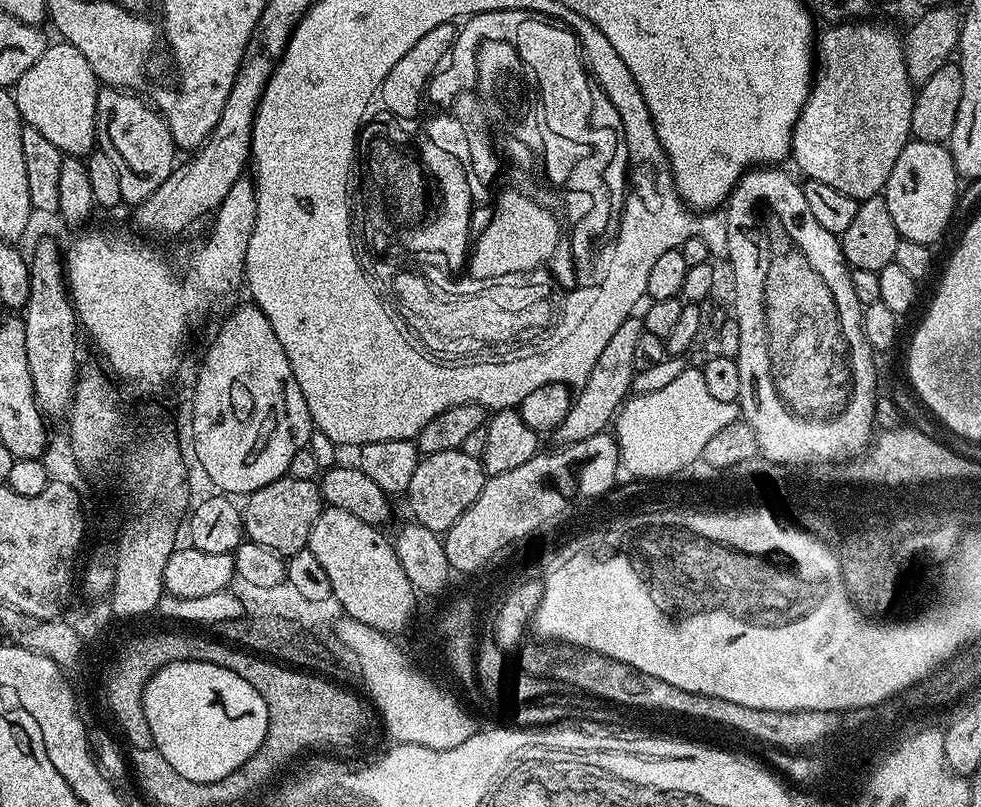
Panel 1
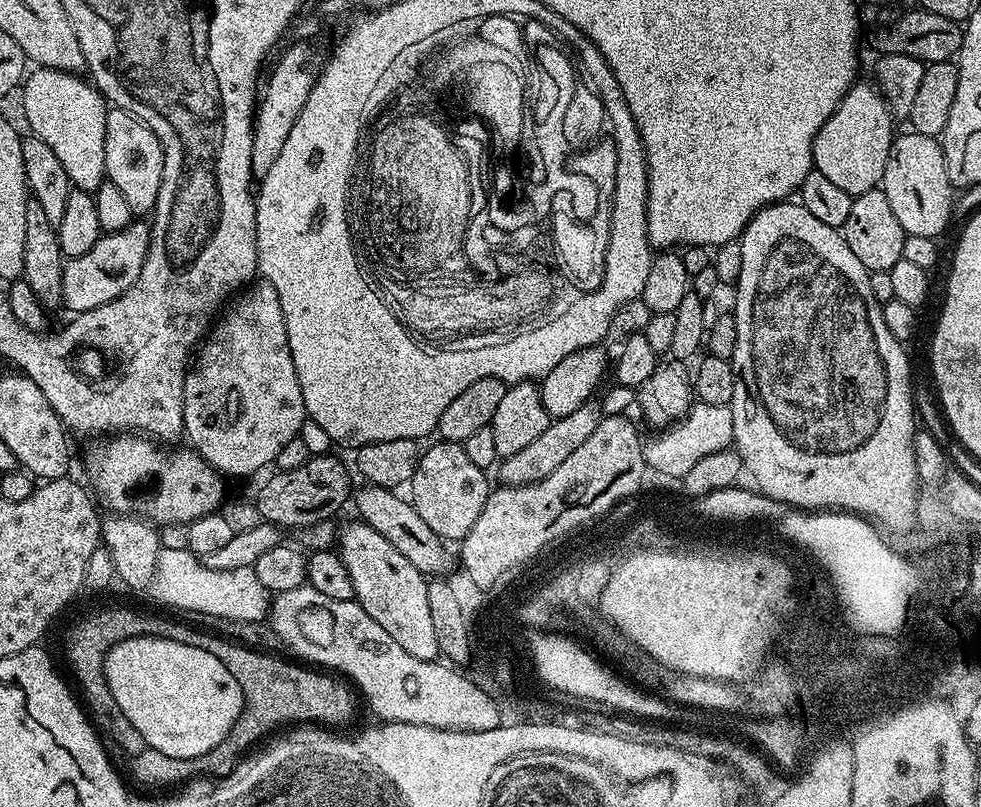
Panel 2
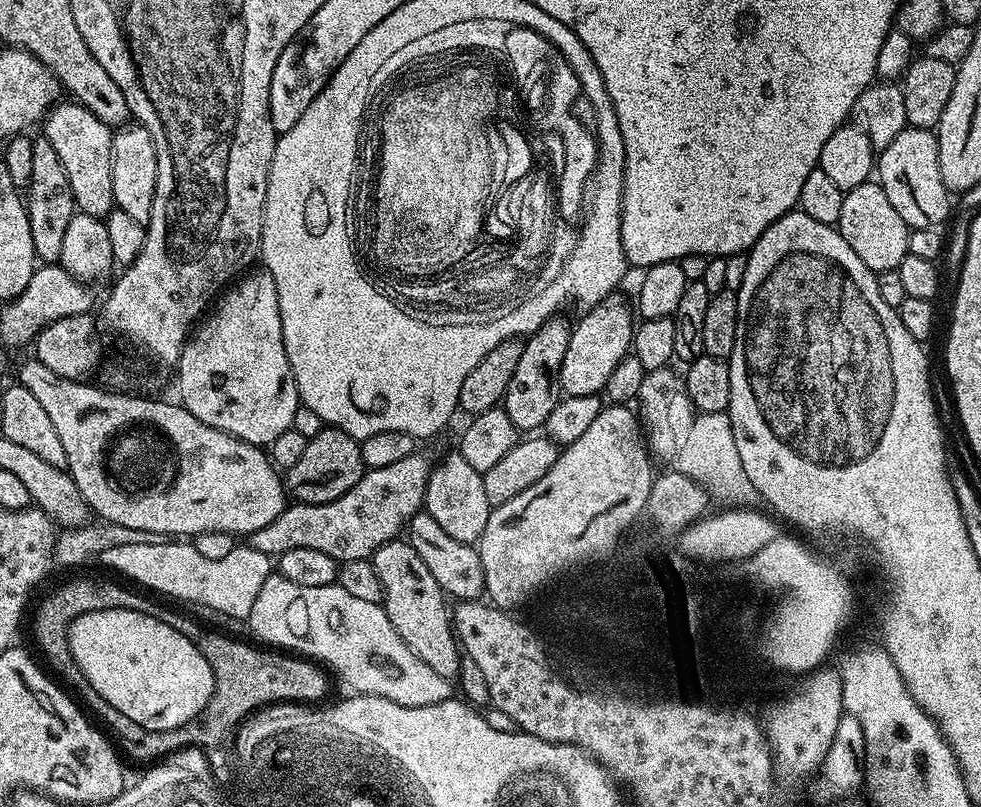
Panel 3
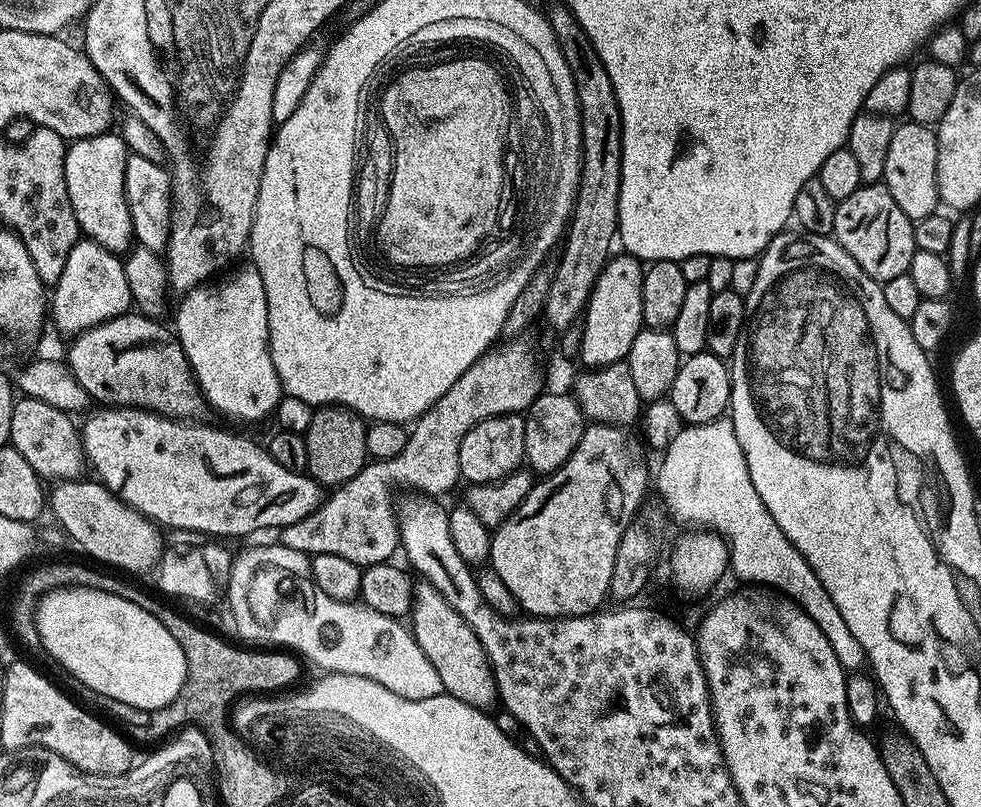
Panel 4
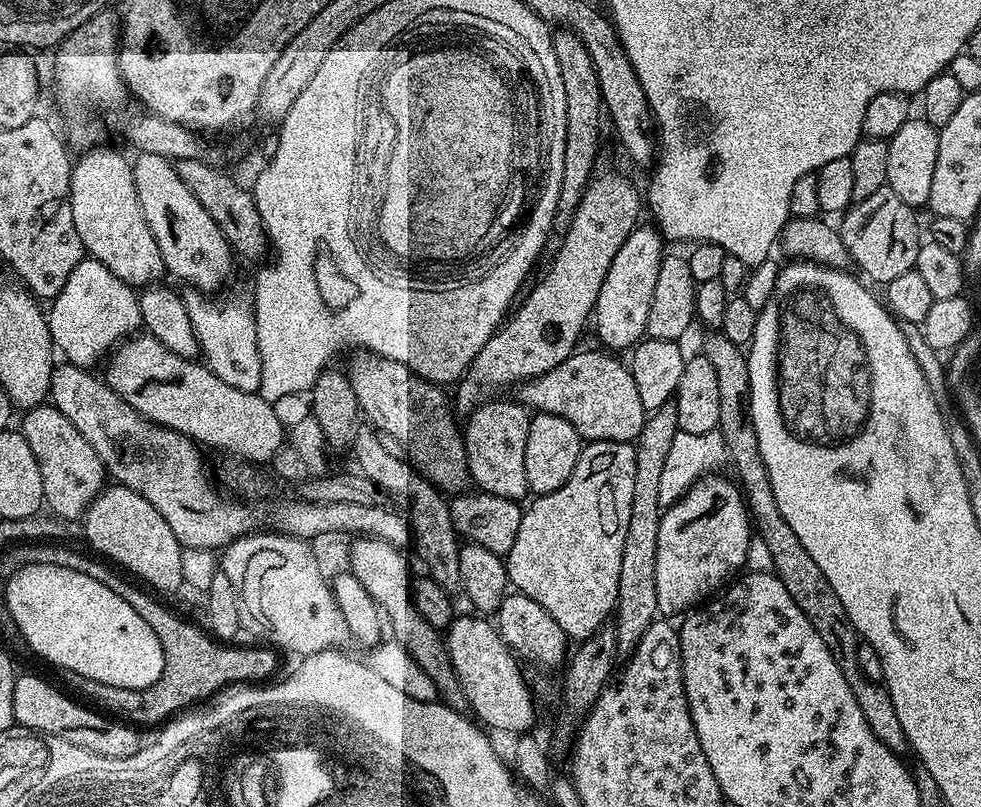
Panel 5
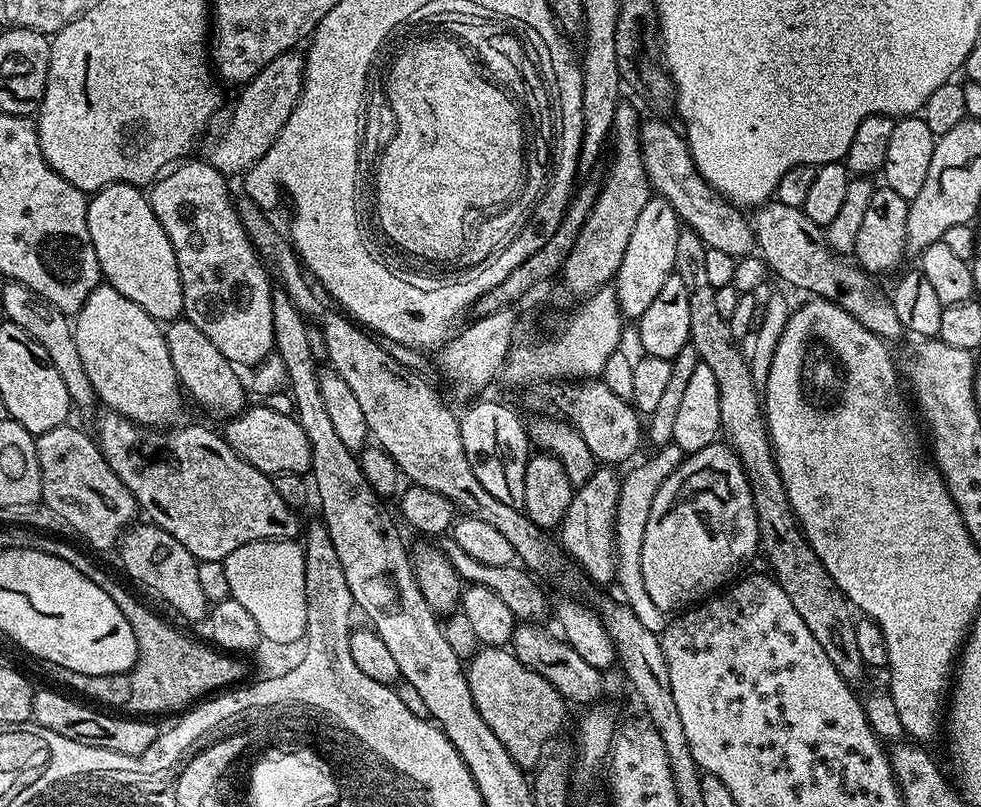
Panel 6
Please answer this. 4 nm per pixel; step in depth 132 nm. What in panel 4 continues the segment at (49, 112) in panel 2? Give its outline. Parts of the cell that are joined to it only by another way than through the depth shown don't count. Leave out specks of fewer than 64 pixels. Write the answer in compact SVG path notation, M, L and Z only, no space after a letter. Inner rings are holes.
M109 130L81 140L73 140L67 145L68 153L64 159L64 173L66 174L66 190L70 194L70 206L74 206L74 218L78 222L81 233L87 239L98 242L106 250L117 254L124 254L133 245L132 219L130 206L126 202L124 193L124 175L129 150L124 145L124 139L115 131Z

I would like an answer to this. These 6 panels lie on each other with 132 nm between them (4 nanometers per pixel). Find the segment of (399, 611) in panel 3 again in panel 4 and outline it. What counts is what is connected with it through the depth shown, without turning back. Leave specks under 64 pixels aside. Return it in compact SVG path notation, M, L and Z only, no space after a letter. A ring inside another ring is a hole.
M420 582L420 585L417 583L412 589L411 620L411 634L418 642L418 646L422 646L422 654L426 654L426 658L430 658L431 664L434 665L434 670L438 670L438 678L442 678L444 692L458 698L458 702L466 702L466 706L474 706L481 710L491 709L491 704L495 705L498 700L496 680L492 677L492 668L488 665L481 643L470 630L470 626L462 622L462 618L453 610L450 602L446 602L446 598L442 598L442 594L438 594L438 590L434 590L434 586L430 586L427 582Z

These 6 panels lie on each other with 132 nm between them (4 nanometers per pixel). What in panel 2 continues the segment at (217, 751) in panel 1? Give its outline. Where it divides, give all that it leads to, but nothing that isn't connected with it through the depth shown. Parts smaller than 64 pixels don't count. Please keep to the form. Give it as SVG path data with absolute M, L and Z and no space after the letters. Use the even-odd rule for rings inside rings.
M135 636L119 640L109 648L104 659L104 677L118 702L118 710L126 714L130 726L142 734L145 745L162 750L178 762L196 760L223 745L244 708L244 695L226 666L213 652L202 650L194 642L171 640L161 636Z

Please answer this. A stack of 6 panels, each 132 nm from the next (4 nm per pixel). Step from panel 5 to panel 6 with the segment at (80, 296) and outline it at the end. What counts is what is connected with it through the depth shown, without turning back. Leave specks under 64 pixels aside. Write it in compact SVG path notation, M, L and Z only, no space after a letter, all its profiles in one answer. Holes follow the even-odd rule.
M101 282L75 313L74 331L82 367L105 409L145 426L168 426L175 421L172 419L180 412L182 397L180 379L174 374L161 325L142 306Z

